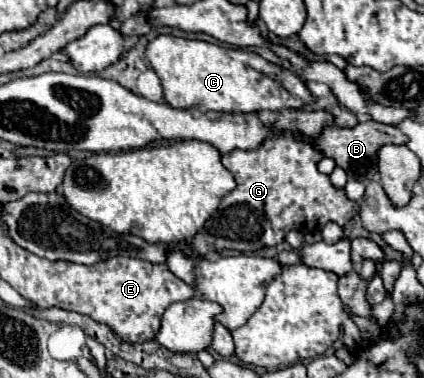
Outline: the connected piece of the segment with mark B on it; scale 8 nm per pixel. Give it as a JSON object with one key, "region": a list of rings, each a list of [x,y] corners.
{"region":[[[365,121],[359,123],[353,129],[341,129],[341,127],[327,127],[317,139],[307,139],[311,141],[315,147],[319,147],[323,151],[325,157],[333,157],[335,163],[339,167],[343,167],[349,175],[349,179],[357,179],[357,181],[369,181],[373,173],[377,173],[377,151],[383,145],[407,145],[407,135],[403,135],[397,127],[393,125],[383,125],[377,121]]]}

